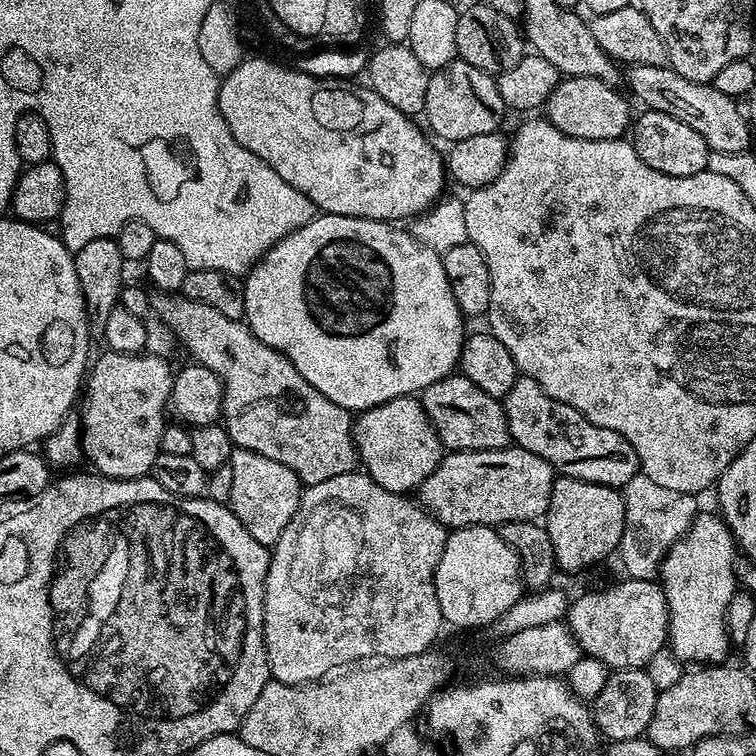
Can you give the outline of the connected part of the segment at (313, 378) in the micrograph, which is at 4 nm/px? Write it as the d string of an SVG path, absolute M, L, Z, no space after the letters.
M317 214L309 224L294 230L286 238L272 245L272 249L248 269L242 280L244 320L250 331L266 346L283 352L284 357L298 370L298 374L302 374L302 378L306 378L306 382L314 386L314 390L326 394L330 402L348 409L353 414L365 412L367 408L390 402L394 398L419 394L426 386L453 375L460 363L460 351L466 335L466 317L460 313L458 302L450 290L441 253L417 240L411 231L404 229L403 232L400 228L403 227L387 220Z

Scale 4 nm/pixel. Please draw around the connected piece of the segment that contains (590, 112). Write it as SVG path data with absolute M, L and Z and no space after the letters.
M565 76L550 94L546 119L564 136L583 140L618 140L629 131L634 112L628 109L629 97L619 87L598 78Z

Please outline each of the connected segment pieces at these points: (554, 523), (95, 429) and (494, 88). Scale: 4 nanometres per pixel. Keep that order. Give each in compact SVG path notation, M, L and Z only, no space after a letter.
M557 475L550 490L550 506L542 517L544 529L550 534L550 542L554 546L554 558L557 569L563 572L584 572L591 564L604 560L615 553L622 542L623 526L626 522L626 506L624 493L619 488L587 484L569 476Z
M104 350L100 357L93 359L90 371L86 376L86 387L82 392L82 452L93 464L95 471L101 476L109 476L111 480L137 480L139 476L147 476L152 471L154 462L160 457L160 443L166 427L164 411L167 413L172 398L171 368L160 356L151 356L151 351L114 352Z
M457 58L429 75L422 116L428 119L426 128L433 137L441 136L447 142L455 142L462 138L475 138L477 134L500 132L504 115L506 109L493 73L478 70L478 66L470 66L465 60Z

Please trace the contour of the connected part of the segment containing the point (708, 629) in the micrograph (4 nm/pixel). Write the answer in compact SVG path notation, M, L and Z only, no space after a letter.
M701 511L683 539L677 541L660 565L658 583L664 589L668 607L668 642L677 659L688 666L711 666L727 661L730 641L727 632L727 606L738 591L736 562L738 545L723 516Z

